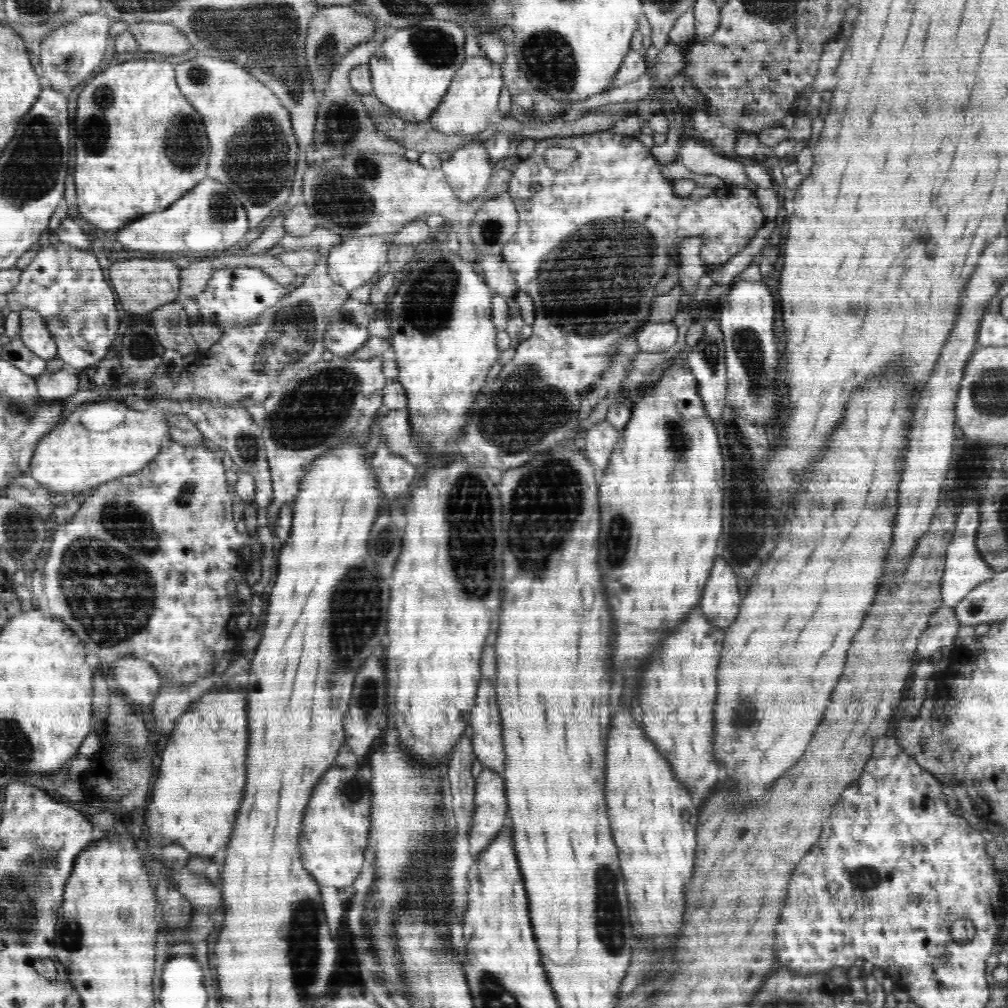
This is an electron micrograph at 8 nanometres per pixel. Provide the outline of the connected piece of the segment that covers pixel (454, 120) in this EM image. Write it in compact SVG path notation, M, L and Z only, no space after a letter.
M479 55L467 57L457 69L436 112L429 119L430 124L446 133L484 132L498 116L499 96L503 87L503 69L498 61Z

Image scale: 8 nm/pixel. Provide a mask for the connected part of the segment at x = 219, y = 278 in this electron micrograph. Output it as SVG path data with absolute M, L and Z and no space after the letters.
M225 266L214 271L206 288L194 299L199 306L201 322L216 325L223 330L236 324L252 324L256 320L254 316L263 315L285 296L286 290L266 272L248 266Z

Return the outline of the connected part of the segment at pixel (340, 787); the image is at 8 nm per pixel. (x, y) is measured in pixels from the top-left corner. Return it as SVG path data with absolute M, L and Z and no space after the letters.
M356 763L356 766L347 766L346 768L336 767L335 765L324 773L322 780L318 782L314 793L309 800L308 806L306 807L303 823L301 826L300 840L299 840L299 849L301 852L301 859L304 865L304 868L317 880L317 883L320 886L334 887L337 889L343 889L346 887L352 887L354 881L362 874L360 868L363 868L363 856L362 854L356 854L356 852L364 852L366 846L368 846L368 828L370 828L371 822L371 793L369 788L369 782L362 777L360 770L358 770L359 763Z

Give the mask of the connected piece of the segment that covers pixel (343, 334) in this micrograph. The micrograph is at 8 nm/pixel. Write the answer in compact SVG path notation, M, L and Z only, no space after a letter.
M339 317L327 328L324 345L328 352L332 352L334 355L348 356L359 352L370 336L367 327Z

